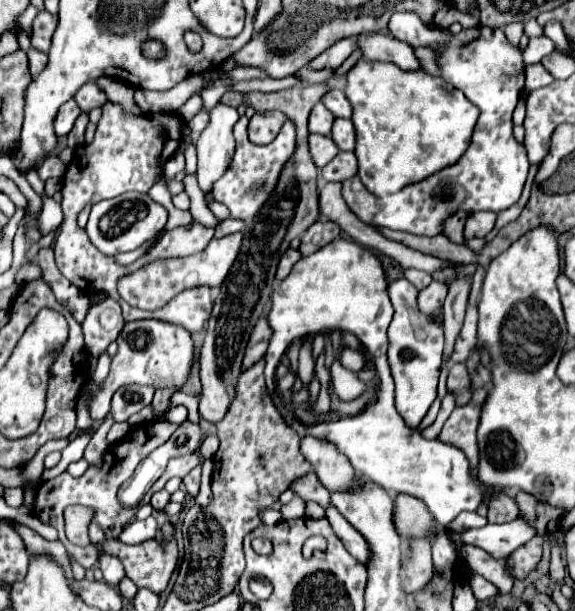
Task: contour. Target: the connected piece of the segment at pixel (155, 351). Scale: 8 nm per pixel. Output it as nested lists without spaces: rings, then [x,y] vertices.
[[[134,320],[126,322],[120,336],[118,336],[118,352],[112,358],[110,374],[102,382],[102,386],[96,386],[94,382],[88,382],[82,392],[88,392],[90,404],[88,412],[92,420],[104,420],[108,414],[106,404],[110,404],[112,394],[126,384],[148,384],[154,388],[166,388],[166,386],[178,386],[186,382],[186,376],[192,366],[192,338],[190,334],[176,324],[160,322],[160,320]]]

